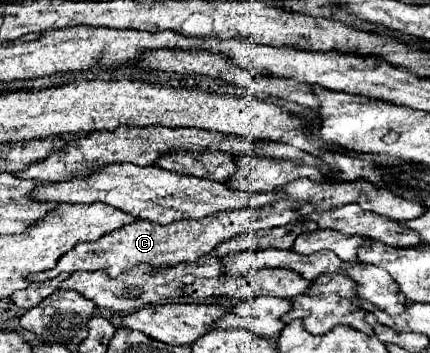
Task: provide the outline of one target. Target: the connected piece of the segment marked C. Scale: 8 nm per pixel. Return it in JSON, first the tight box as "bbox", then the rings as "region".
{"bbox":[30,208,266,282],"region":[[[244,208],[242,212],[218,212],[216,216],[208,216],[204,220],[180,220],[172,222],[168,226],[160,226],[156,222],[148,220],[138,220],[134,224],[128,224],[116,232],[110,232],[108,236],[102,236],[96,242],[84,242],[76,244],[70,252],[66,252],[52,270],[40,272],[32,276],[30,282],[44,282],[52,280],[62,272],[94,272],[94,270],[104,270],[110,278],[116,278],[128,268],[148,264],[152,268],[170,268],[176,264],[194,264],[200,256],[210,254],[218,242],[224,242],[236,234],[244,232],[256,232],[266,228],[266,208]]]}

